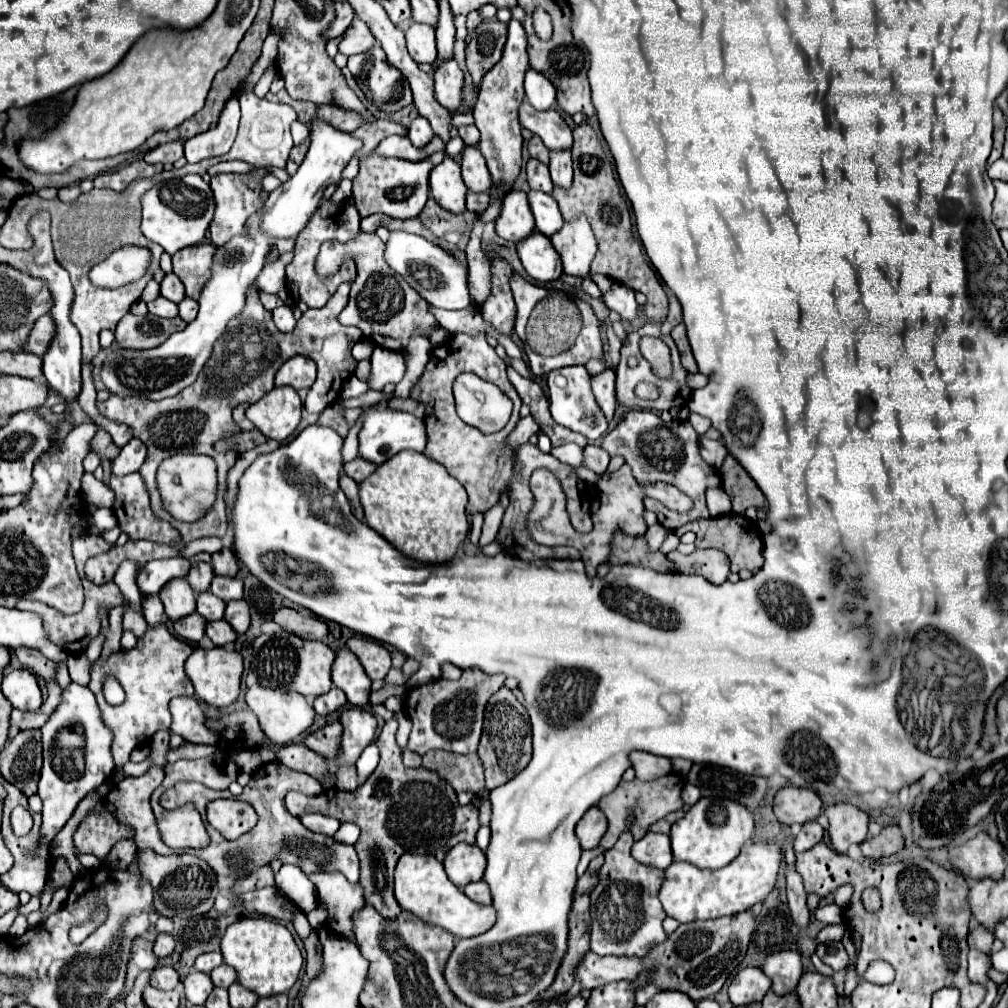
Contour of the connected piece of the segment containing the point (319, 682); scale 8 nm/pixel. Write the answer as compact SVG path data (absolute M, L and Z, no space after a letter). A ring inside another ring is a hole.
M279 630L273 636L261 634L259 638L253 640L251 648L253 648L251 668L259 678L259 684L267 688L293 690L303 696L321 696L321 694L327 694L333 686L331 664L335 660L335 652L323 642L301 640L295 634Z

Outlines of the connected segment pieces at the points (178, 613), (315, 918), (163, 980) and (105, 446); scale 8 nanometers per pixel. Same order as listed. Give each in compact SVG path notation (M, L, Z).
M173 578L171 582L167 582L167 586L163 586L163 590L159 590L159 598L161 598L161 602L165 606L165 614L171 622L195 612L197 596L185 578L177 578L177 580Z
M319 905L315 910L306 915L312 928L317 929L327 918L327 912L324 906Z
M157 966L151 972L151 982L149 984L153 988L159 988L159 990L173 990L179 982L181 982L181 978L179 978L175 968L171 968L171 966Z
M97 430L97 434L91 440L91 452L97 454L101 460L105 460L105 458L107 460L115 460L117 454L121 452L121 448L113 444L111 436L105 430Z

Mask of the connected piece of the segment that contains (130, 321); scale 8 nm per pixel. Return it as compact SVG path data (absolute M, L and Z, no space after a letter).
M125 314L123 320L117 324L115 340L121 348L133 348L133 350L147 350L159 346L169 334L183 330L187 324L177 316L177 318L159 318L153 314L145 316L135 316L135 314Z

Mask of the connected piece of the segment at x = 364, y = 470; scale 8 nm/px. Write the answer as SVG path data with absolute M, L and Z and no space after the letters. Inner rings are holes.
M355 458L355 460L351 460L351 462L347 462L345 466L345 472L359 484L359 482L363 482L369 474L373 474L375 472L375 464L371 464L371 462L367 462L367 460L363 460L363 458Z

